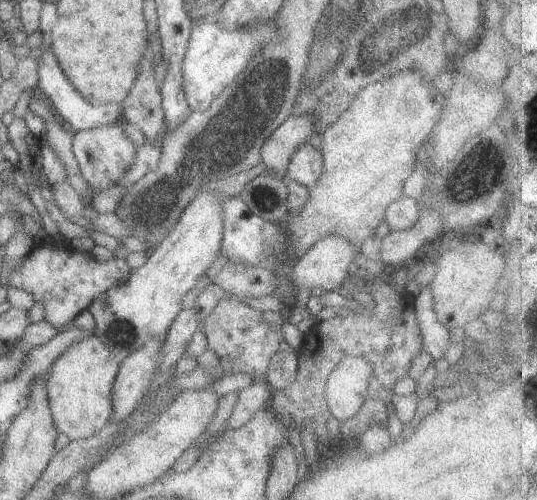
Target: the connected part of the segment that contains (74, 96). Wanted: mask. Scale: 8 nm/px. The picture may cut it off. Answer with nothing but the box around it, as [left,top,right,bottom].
[35,43,121,132]

